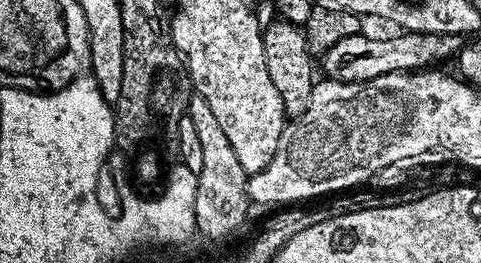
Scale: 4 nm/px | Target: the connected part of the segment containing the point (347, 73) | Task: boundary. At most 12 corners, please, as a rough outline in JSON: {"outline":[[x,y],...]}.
{"outline":[[460,35],[343,37],[320,56],[325,79],[362,83],[452,60]]}

